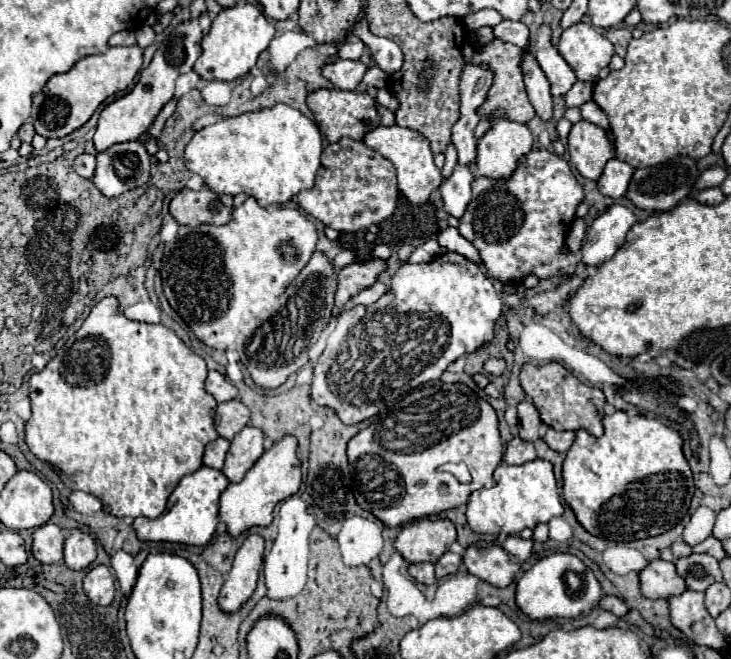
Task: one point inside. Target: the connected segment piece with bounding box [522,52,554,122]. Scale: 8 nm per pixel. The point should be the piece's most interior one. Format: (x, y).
(537, 86)

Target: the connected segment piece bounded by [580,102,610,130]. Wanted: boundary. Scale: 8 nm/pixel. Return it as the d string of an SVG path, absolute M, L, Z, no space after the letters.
M584 102L584 104L580 106L580 110L582 110L582 118L584 118L584 120L590 120L592 124L598 124L602 130L608 130L608 128L610 128L608 116L598 108L598 104L594 104L594 102Z

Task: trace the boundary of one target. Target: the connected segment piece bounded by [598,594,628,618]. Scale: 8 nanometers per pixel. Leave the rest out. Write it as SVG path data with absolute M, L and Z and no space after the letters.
M602 596L602 600L598 602L598 606L602 608L602 610L608 610L608 612L612 612L612 614L616 614L618 618L620 616L624 616L626 612L628 612L628 608L626 608L626 604L618 598L618 596Z

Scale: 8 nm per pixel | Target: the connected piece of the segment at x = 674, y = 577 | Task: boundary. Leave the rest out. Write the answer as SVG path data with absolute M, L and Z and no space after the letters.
M658 558L640 572L640 588L642 594L650 600L668 600L670 596L680 596L686 590L686 582L682 580L682 576L678 576L672 562Z

